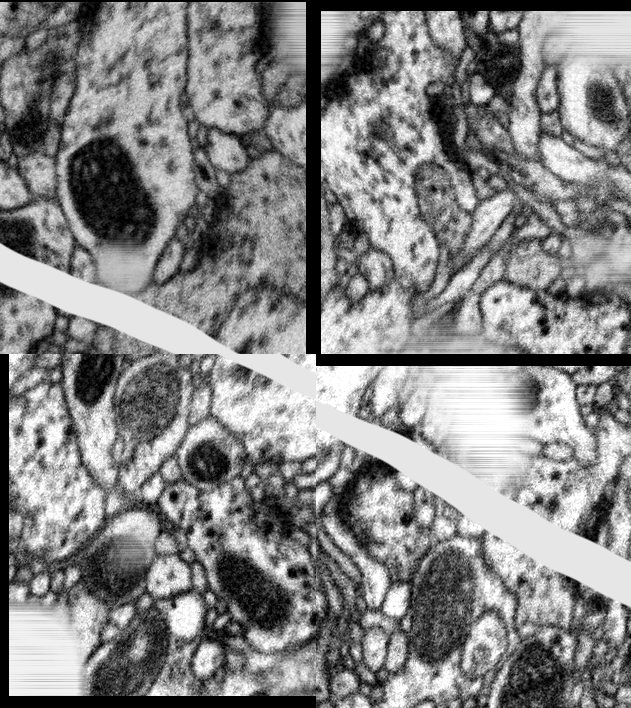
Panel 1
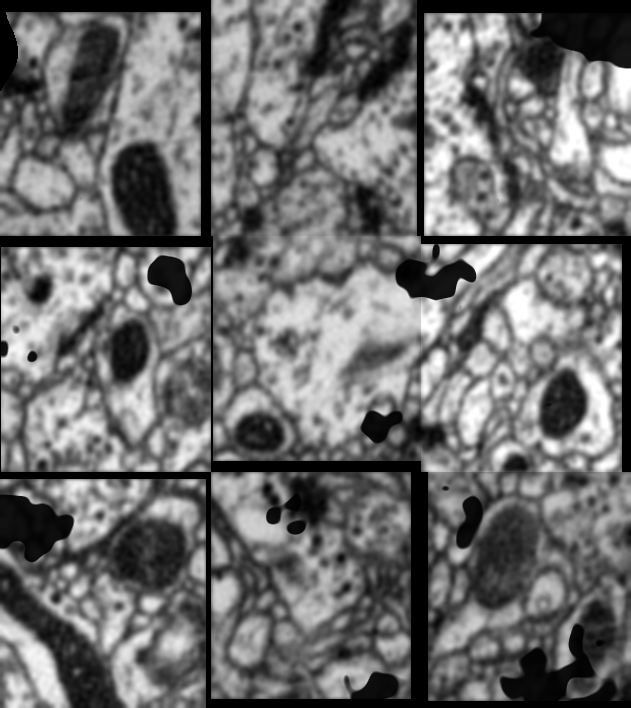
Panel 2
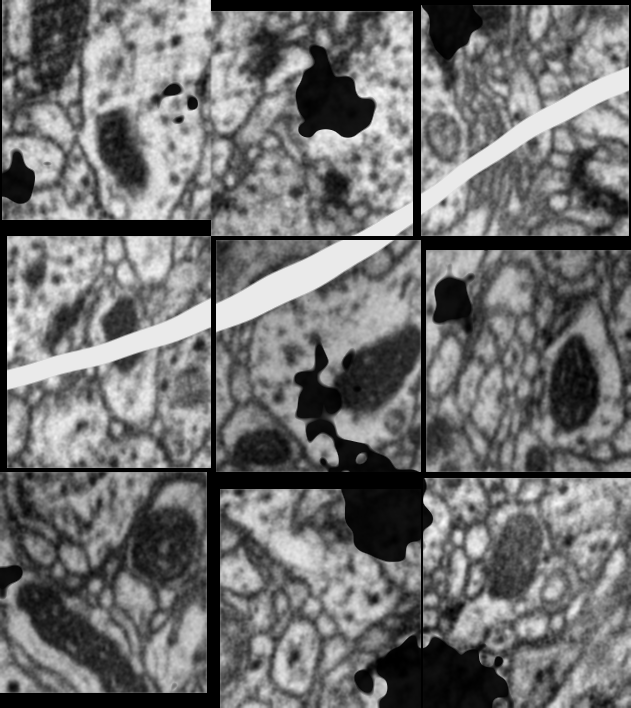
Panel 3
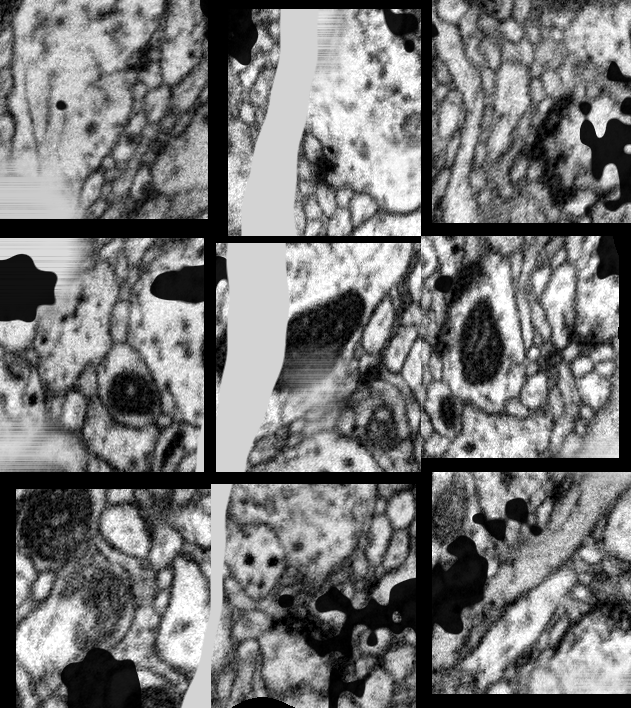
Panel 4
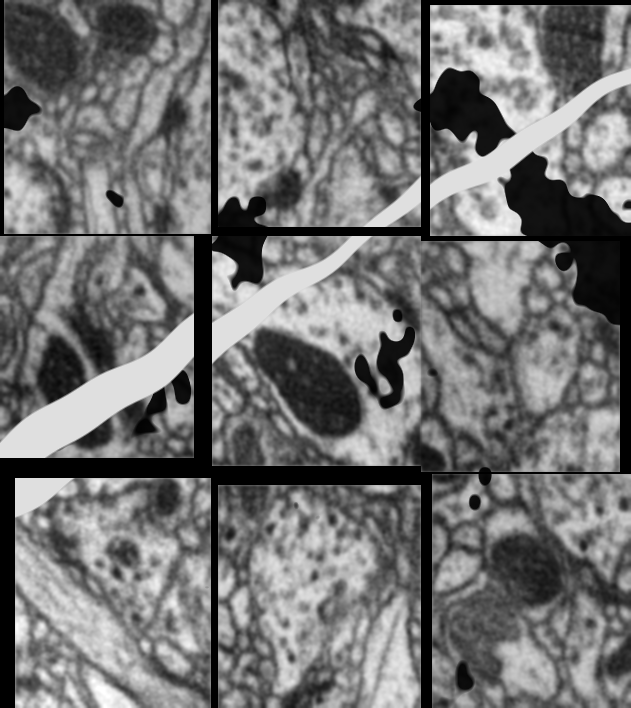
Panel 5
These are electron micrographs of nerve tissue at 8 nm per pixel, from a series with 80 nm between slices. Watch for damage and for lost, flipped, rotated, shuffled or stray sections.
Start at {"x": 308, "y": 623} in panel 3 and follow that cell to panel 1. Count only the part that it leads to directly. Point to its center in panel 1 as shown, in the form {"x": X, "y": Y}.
{"x": 209, "y": 657}

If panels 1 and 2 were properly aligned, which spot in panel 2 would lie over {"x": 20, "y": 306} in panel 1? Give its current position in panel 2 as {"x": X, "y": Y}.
{"x": 77, "y": 279}

